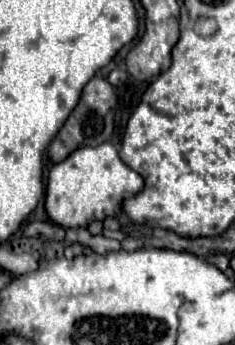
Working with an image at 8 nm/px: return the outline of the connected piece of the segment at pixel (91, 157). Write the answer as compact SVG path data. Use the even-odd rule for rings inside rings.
M109 142L97 148L77 148L63 162L49 170L45 188L45 212L63 228L87 228L91 222L115 218L123 210L121 200L137 196L143 186L143 178L121 162L117 148Z

